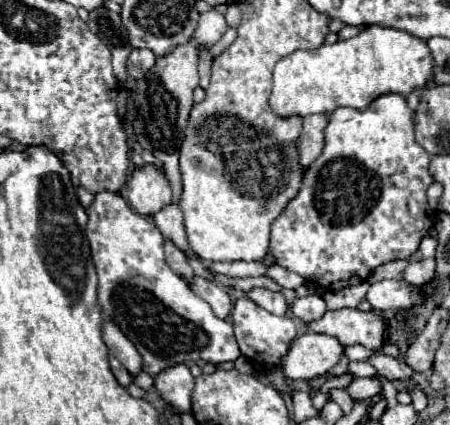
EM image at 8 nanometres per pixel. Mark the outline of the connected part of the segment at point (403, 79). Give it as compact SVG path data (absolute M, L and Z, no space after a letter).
M379 25L365 27L357 37L347 41L337 41L333 45L321 45L311 51L293 51L283 57L273 69L273 91L269 105L279 117L305 117L313 113L331 113L339 107L353 107L363 111L373 99L385 93L409 95L413 89L427 85L433 79L433 63L429 61L429 49L423 39L417 39L399 29L385 29Z

